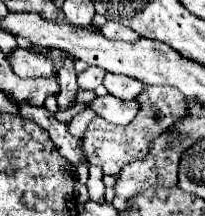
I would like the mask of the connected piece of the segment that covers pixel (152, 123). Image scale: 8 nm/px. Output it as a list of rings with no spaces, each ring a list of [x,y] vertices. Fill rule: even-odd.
[[[145,87],[143,93],[135,99],[139,103],[139,113],[135,115],[135,119],[127,127],[111,125],[103,117],[95,117],[89,123],[89,129],[81,141],[83,153],[87,153],[87,161],[91,165],[99,165],[103,169],[103,173],[117,175],[123,165],[137,161],[137,159],[143,159],[149,153],[151,141],[155,137],[159,137],[159,133],[167,131],[177,119],[187,115],[187,109],[183,105],[185,97],[175,87]]]

